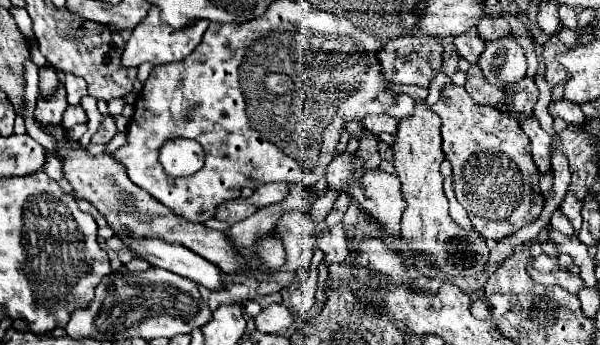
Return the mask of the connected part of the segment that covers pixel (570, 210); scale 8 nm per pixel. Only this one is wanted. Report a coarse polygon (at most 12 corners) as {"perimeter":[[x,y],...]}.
{"perimeter":[[567,193],[561,209],[565,215],[581,215],[583,203]]}

